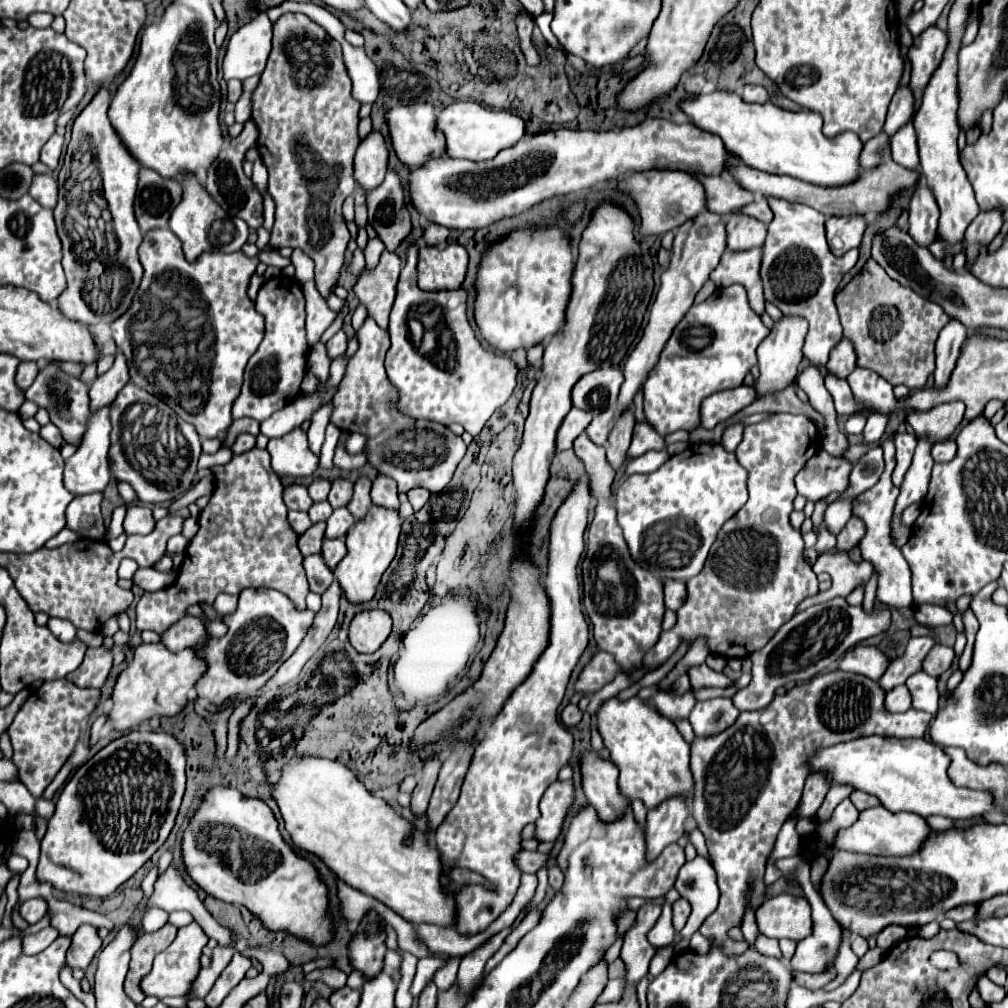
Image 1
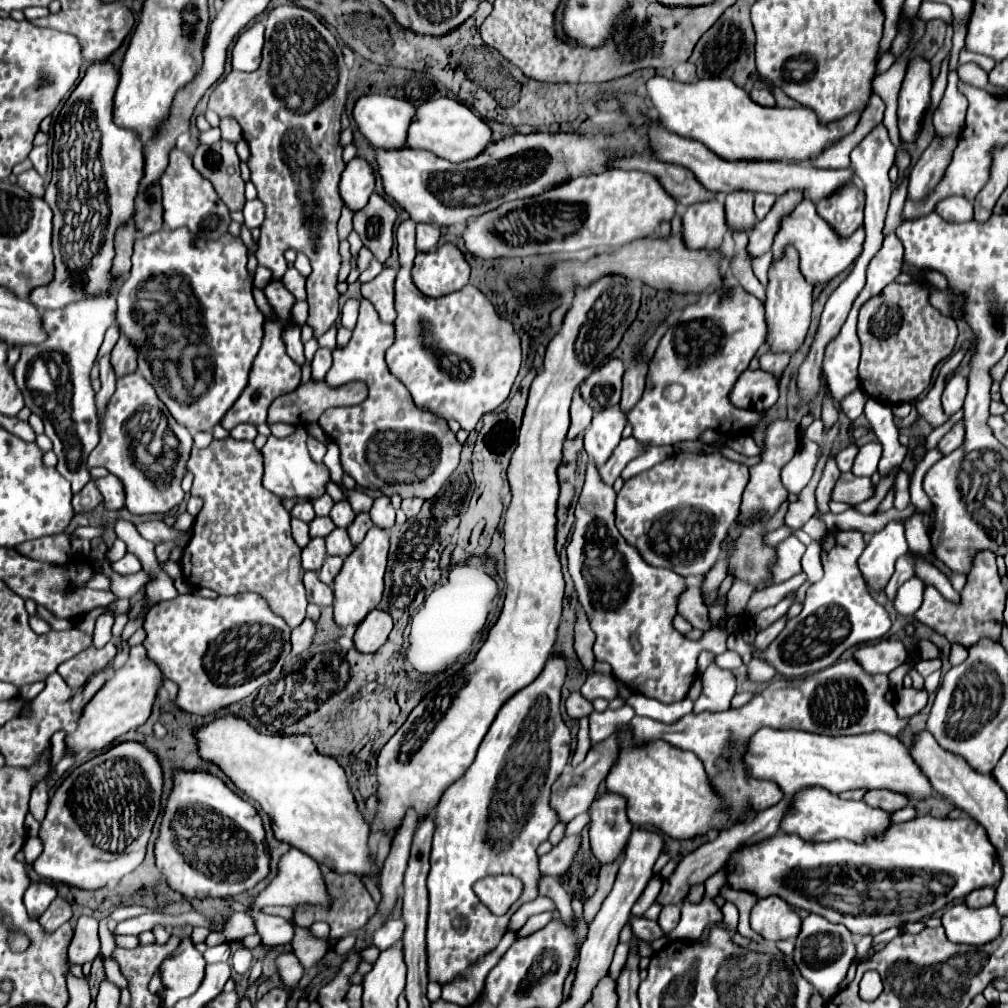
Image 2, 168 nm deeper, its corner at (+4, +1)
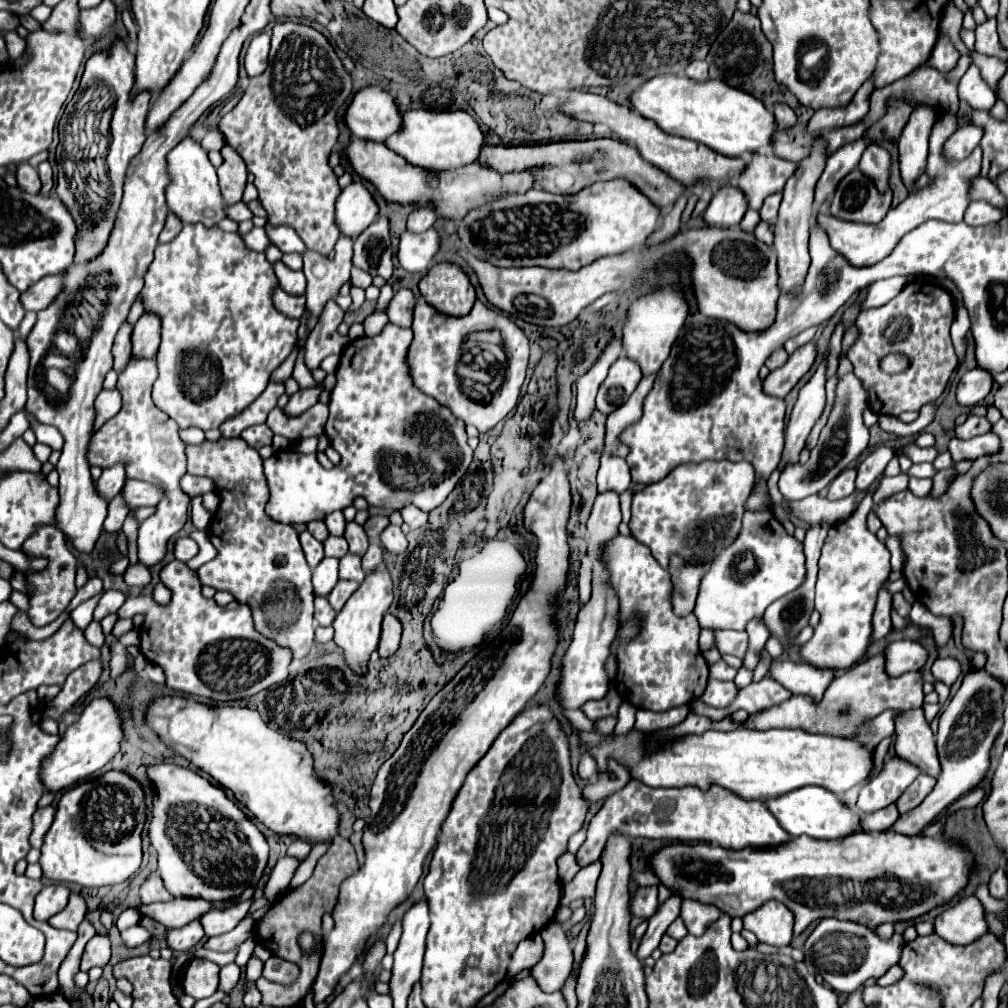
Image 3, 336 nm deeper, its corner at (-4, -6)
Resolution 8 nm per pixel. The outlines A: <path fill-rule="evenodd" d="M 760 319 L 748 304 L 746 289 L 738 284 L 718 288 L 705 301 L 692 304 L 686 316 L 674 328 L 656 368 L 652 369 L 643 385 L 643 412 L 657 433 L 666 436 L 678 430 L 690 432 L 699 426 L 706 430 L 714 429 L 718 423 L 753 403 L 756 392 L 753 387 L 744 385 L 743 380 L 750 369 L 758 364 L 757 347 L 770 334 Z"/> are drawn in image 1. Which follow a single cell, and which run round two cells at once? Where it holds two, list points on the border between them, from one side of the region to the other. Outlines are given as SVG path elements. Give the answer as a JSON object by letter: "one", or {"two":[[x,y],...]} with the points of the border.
{"A":{"two":[[742,384],[733,388],[722,389],[706,396],[699,406],[700,425]]}}

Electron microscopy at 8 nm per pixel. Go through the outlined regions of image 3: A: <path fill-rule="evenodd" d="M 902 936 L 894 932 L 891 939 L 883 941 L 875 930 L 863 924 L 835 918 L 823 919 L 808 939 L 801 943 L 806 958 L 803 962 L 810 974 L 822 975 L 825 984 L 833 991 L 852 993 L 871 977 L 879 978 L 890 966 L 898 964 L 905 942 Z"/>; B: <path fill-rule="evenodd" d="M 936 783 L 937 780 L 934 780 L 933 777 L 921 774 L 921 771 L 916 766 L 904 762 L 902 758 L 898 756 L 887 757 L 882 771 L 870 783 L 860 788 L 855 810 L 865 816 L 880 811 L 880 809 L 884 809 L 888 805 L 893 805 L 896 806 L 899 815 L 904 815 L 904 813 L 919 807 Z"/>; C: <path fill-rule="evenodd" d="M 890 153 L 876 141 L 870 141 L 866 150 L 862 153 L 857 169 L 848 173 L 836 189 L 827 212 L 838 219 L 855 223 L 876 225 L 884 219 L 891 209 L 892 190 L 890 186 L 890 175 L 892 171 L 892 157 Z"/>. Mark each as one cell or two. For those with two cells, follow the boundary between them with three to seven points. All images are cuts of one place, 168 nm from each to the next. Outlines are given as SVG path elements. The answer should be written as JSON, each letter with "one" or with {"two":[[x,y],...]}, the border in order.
{"A":"one","B":{"two":[[921,774],[899,795],[893,804]]},"C":{"two":[[857,169],[872,181],[880,193],[888,189],[890,190]]}}

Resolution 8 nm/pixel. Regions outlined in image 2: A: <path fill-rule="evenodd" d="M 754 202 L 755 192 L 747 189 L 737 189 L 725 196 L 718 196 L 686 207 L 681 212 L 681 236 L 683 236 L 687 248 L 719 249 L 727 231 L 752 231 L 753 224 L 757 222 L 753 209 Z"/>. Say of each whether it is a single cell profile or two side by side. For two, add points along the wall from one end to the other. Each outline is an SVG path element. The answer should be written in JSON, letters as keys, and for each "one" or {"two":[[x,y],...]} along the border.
{"A":{"two":[[724,196],[722,199],[724,214],[730,229]]}}

